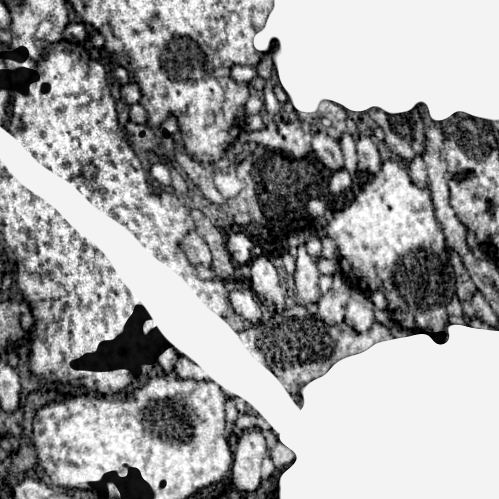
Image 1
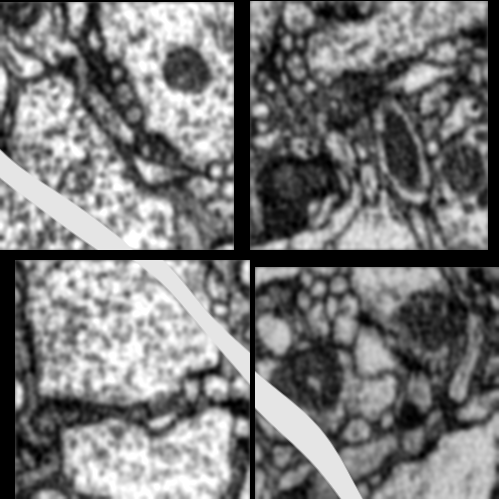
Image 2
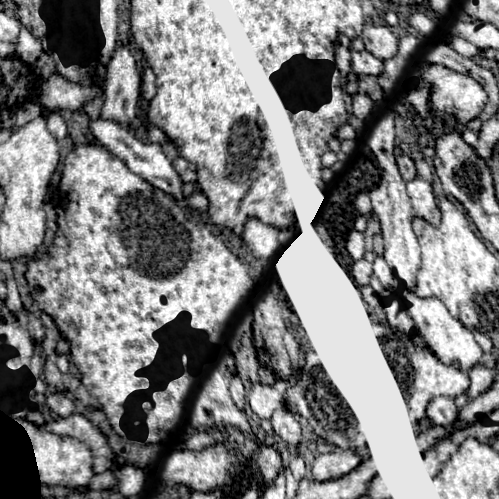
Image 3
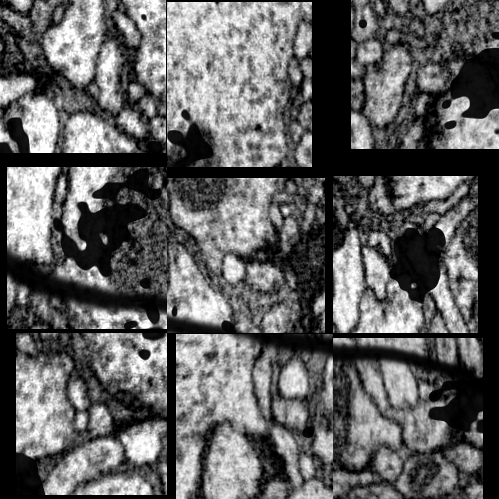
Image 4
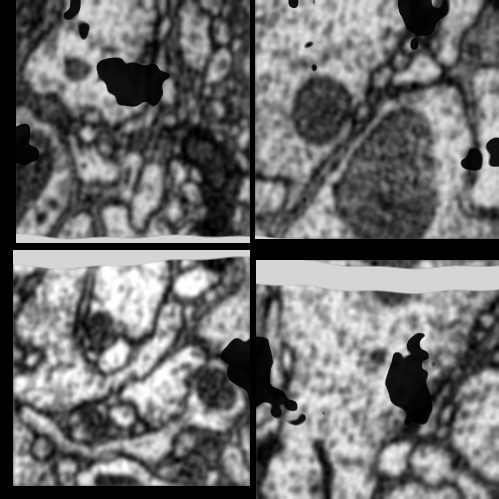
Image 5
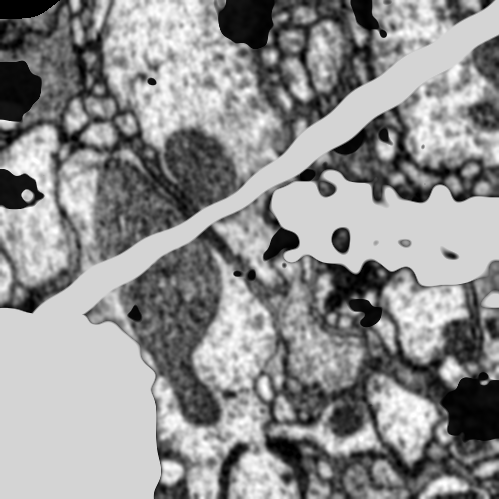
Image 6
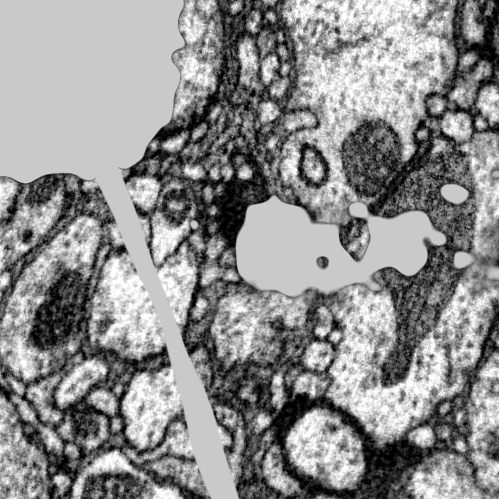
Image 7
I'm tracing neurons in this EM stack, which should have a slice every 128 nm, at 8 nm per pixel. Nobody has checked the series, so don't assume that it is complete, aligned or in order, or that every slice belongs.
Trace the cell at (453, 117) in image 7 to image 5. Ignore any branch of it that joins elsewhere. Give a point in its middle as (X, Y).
(422, 69)

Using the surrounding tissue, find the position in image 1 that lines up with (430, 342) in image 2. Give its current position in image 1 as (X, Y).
(421, 309)

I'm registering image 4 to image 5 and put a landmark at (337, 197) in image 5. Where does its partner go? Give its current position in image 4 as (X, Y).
(180, 283)

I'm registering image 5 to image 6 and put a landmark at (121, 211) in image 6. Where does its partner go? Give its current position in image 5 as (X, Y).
(411, 166)

